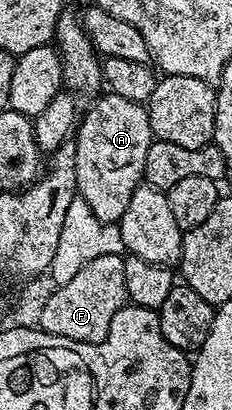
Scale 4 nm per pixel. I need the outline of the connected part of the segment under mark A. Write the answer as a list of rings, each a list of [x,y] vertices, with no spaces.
[[[110,92],[92,102],[95,103],[85,110],[73,135],[77,194],[89,204],[99,222],[117,224],[125,216],[133,192],[144,181],[145,160],[153,141],[151,125],[144,103],[124,100]]]

